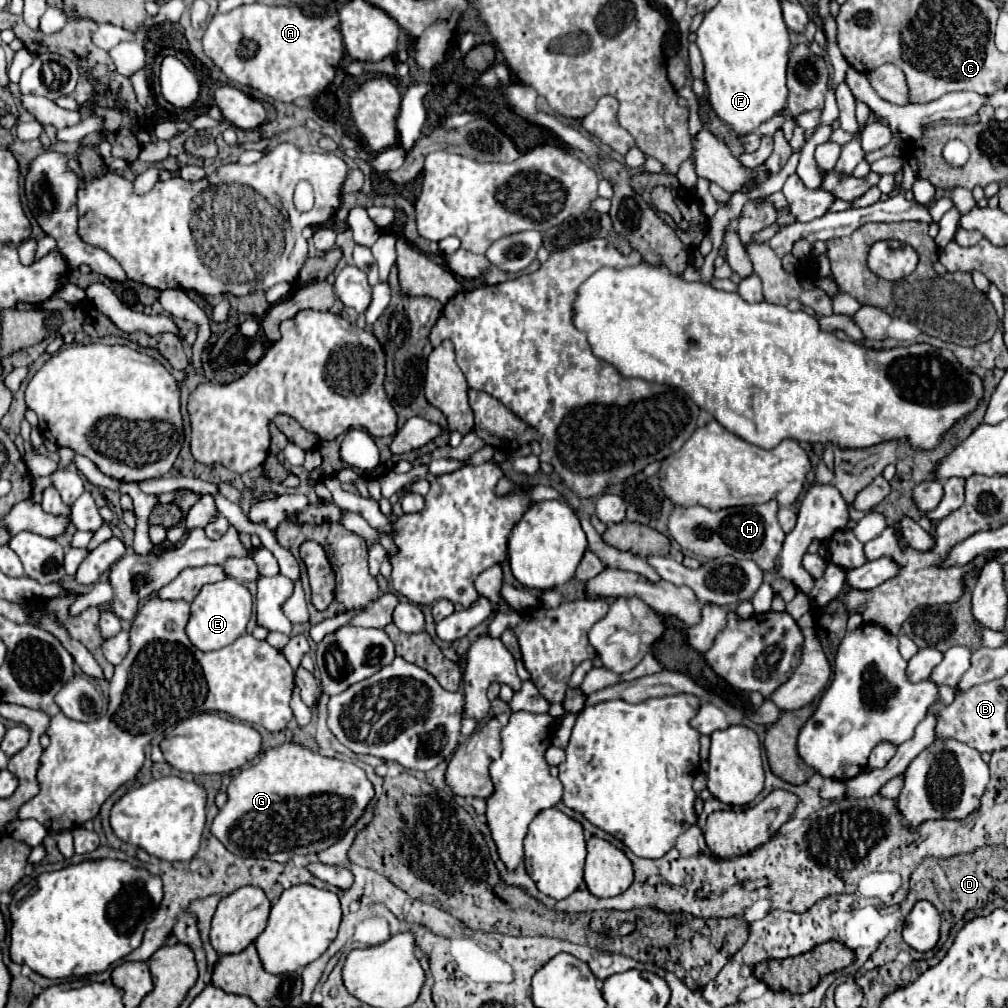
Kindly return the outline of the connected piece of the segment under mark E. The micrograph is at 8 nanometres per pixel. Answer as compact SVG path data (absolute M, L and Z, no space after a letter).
M224 578L220 582L206 584L200 590L200 594L194 598L190 608L192 608L192 614L190 614L190 622L186 626L186 634L188 634L190 642L204 652L220 650L220 648L232 644L238 636L246 634L246 624L248 624L250 612L252 612L252 596L242 582Z

